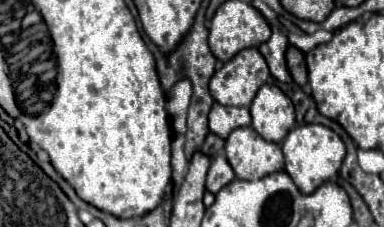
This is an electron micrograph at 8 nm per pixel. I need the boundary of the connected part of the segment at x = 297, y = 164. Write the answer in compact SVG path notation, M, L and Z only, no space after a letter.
M303 124L293 128L281 142L281 150L285 156L285 172L293 178L293 182L303 194L313 192L317 186L321 186L333 174L337 174L345 158L343 140L323 124Z

